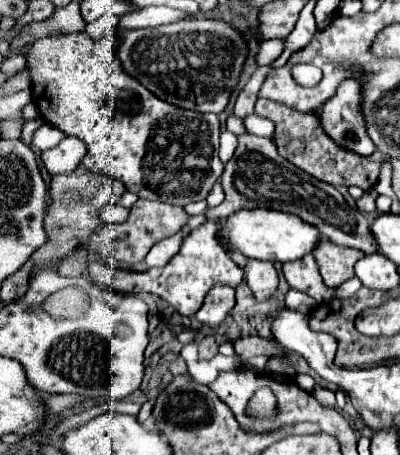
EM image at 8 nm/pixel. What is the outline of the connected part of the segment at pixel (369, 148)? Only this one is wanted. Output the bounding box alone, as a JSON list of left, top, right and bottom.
[319,80,375,156]

